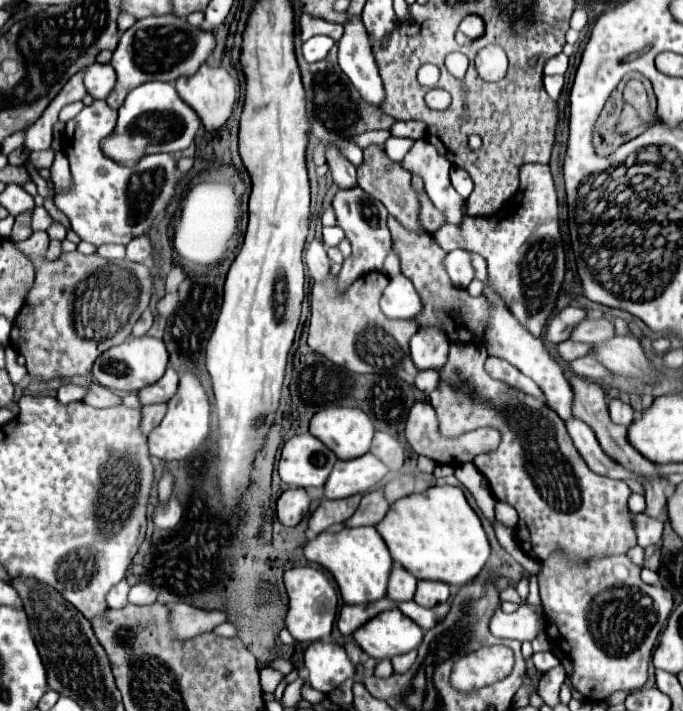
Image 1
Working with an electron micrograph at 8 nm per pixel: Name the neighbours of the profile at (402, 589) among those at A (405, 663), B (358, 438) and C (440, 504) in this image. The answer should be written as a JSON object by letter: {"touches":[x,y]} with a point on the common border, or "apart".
{"A":"apart","B":"apart","C":{"touches":[407,570]}}

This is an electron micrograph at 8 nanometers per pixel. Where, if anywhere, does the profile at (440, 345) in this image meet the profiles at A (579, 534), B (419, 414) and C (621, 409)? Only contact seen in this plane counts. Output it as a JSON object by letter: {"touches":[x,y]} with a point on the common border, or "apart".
{"A":{"touches":[447,356]},"B":"apart","C":"apart"}

